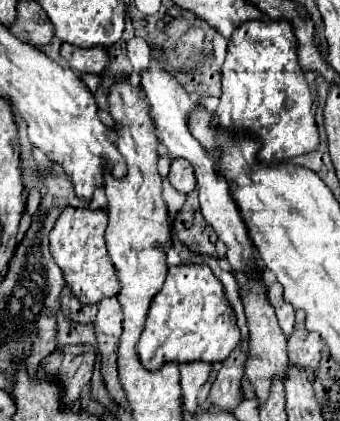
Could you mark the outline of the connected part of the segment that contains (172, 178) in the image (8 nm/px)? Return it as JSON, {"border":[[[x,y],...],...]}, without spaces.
{"border":[[[174,158],[172,164],[170,164],[168,182],[170,182],[178,192],[188,194],[188,192],[196,186],[196,178],[194,178],[192,164],[184,162],[184,158]]]}

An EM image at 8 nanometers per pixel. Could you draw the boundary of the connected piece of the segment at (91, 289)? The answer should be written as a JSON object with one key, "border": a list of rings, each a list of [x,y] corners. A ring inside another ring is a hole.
{"border":[[[68,206],[56,220],[50,232],[50,252],[54,262],[62,268],[64,280],[70,286],[72,294],[82,304],[96,304],[106,296],[116,296],[120,290],[120,282],[116,278],[116,268],[108,256],[104,244],[104,230],[108,210],[106,208],[72,208]]]}

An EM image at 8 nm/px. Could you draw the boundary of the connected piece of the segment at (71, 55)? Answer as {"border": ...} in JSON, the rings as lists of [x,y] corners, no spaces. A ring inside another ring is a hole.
{"border":[[[62,44],[60,46],[60,56],[68,62],[68,66],[74,72],[100,74],[106,68],[106,64],[108,64],[106,50],[100,48],[100,46],[78,48],[78,46],[72,46],[72,44]]]}

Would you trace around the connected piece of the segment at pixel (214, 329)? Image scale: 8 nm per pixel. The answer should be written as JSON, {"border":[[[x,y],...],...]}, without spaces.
{"border":[[[186,264],[168,268],[162,290],[150,302],[146,326],[136,350],[146,370],[158,370],[166,362],[224,362],[238,342],[236,314],[226,302],[220,280],[208,266]]]}

